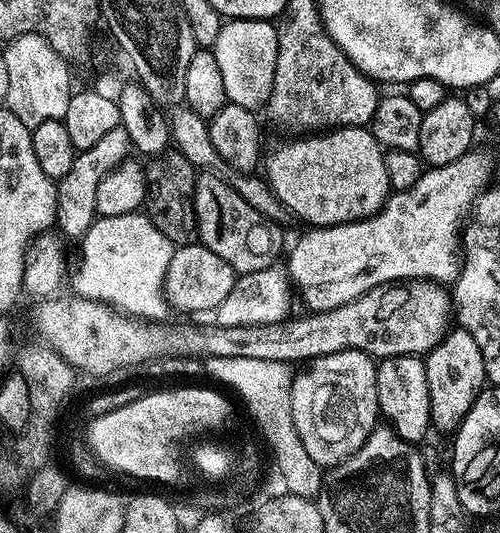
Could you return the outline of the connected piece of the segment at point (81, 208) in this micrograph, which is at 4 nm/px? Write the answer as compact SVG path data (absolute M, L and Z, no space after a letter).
M118 127L104 134L96 146L88 146L88 150L78 152L72 162L72 170L64 174L64 178L57 181L58 185L58 219L56 228L63 237L75 236L81 238L93 226L98 211L96 210L96 190L100 182L116 165L122 163L131 155L132 145L128 138L128 130Z

